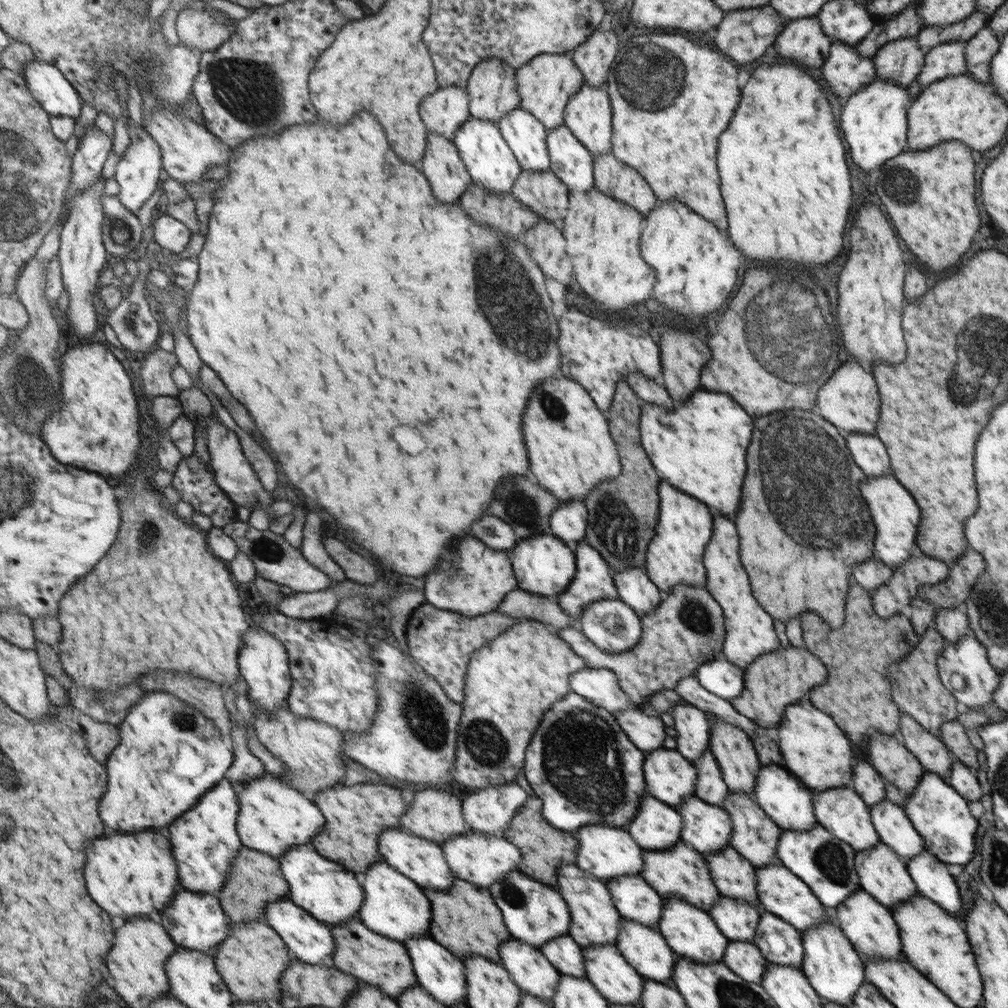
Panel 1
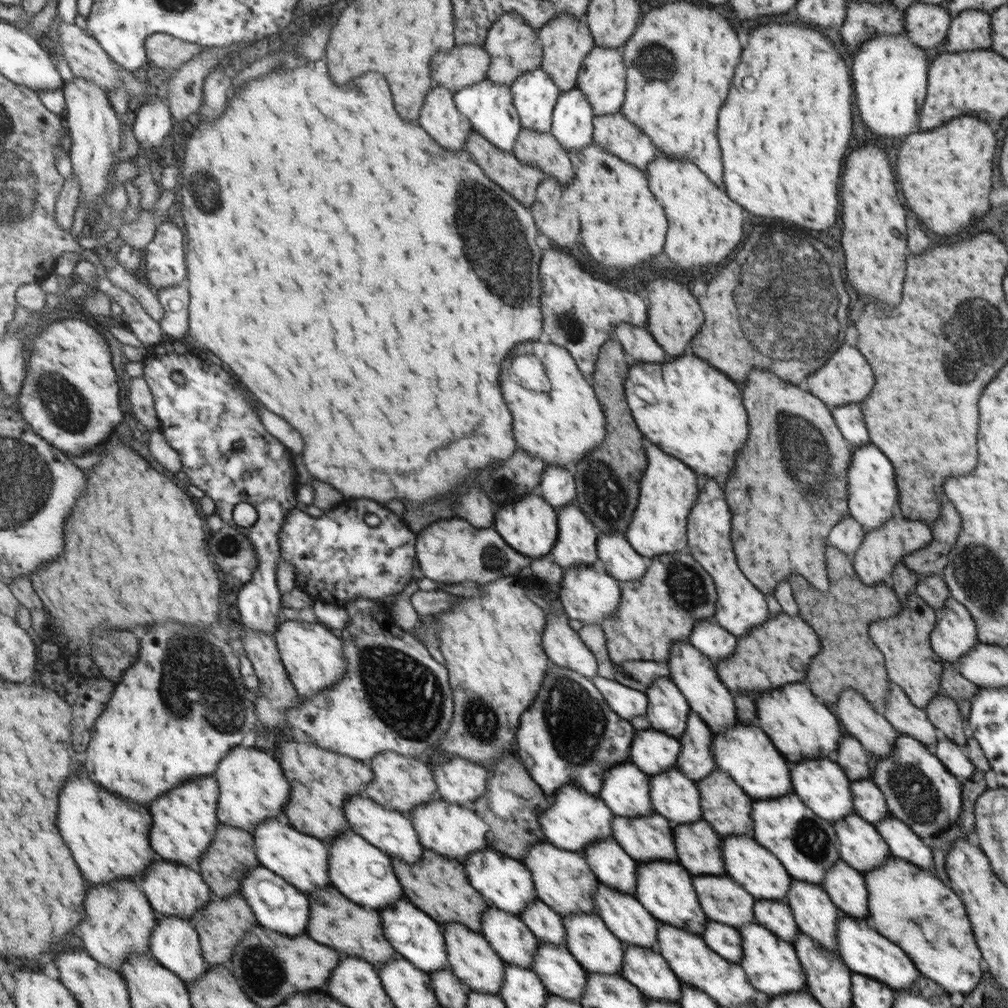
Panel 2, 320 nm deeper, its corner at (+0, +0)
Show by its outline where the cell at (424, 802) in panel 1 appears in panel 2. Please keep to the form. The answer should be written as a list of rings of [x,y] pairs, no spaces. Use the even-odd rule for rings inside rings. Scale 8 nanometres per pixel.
[[[385,751],[374,756],[372,769],[375,779],[372,780],[373,784],[369,784],[366,794],[389,809],[409,815],[416,806],[431,802],[433,799],[441,799],[431,765],[425,759],[402,755],[395,751]]]

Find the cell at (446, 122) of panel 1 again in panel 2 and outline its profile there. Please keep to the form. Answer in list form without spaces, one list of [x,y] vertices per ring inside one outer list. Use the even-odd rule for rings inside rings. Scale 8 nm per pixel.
[[[463,44],[451,50],[440,50],[432,61],[432,77],[435,85],[449,88],[454,95],[461,92],[466,86],[471,86],[485,80],[489,70],[489,51],[485,46]]]

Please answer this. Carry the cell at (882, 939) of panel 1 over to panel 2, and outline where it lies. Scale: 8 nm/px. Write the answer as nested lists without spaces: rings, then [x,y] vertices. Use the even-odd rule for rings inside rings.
[[[840,858],[825,871],[822,887],[841,914],[867,919],[868,891],[863,874]]]

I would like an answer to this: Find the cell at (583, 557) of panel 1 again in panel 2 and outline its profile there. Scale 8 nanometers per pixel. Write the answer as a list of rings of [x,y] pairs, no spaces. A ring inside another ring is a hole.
[[[577,504],[563,506],[557,514],[557,540],[549,552],[553,562],[562,570],[572,566],[591,566],[595,558],[595,530],[583,516]]]

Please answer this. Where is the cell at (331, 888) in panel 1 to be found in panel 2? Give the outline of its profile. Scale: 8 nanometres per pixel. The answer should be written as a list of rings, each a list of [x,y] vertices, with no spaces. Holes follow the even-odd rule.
[[[269,819],[258,824],[252,835],[260,864],[288,880],[301,892],[307,894],[319,887],[333,886],[328,873],[330,852],[327,844],[321,839],[301,832],[292,824],[285,824],[281,819]]]

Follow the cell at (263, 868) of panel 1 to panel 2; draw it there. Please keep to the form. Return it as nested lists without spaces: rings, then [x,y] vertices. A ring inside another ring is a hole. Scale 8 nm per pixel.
[[[223,823],[218,824],[215,836],[199,864],[198,871],[204,877],[205,882],[212,888],[215,897],[222,898],[239,893],[248,872],[259,865],[261,864],[257,856],[256,844],[252,833]]]

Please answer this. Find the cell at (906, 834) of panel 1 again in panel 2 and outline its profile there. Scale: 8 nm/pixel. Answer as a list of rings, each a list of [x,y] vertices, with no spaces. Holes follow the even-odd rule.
[[[871,778],[851,782],[852,810],[875,826],[889,814],[883,793]]]

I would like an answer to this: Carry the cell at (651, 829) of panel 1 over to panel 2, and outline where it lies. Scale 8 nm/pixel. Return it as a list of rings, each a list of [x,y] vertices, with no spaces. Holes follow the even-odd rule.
[[[631,761],[614,764],[605,772],[598,796],[619,816],[648,815],[653,811],[648,777]]]

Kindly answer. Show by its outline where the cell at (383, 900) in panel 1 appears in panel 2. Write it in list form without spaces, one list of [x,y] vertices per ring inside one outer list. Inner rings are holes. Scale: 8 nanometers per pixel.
[[[353,829],[343,831],[332,841],[325,842],[330,852],[329,874],[333,886],[337,887],[353,902],[366,909],[381,910],[407,900],[400,880],[395,876],[392,857],[377,845],[371,844]]]

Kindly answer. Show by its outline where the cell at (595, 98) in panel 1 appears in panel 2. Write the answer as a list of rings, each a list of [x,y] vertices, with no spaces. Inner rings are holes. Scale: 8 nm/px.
[[[595,46],[583,61],[576,87],[589,101],[594,116],[620,110],[625,91],[622,48]]]

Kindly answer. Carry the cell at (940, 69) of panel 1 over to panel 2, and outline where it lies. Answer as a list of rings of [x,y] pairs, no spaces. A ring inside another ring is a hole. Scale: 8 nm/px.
[[[969,9],[959,12],[953,17],[949,26],[944,52],[991,48],[991,22],[989,11]]]

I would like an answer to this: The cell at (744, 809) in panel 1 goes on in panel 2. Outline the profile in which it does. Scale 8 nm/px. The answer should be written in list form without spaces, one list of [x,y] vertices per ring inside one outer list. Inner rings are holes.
[[[711,771],[695,784],[699,793],[701,818],[707,821],[720,836],[752,834],[750,810],[752,798],[741,791],[731,777],[717,771]]]

